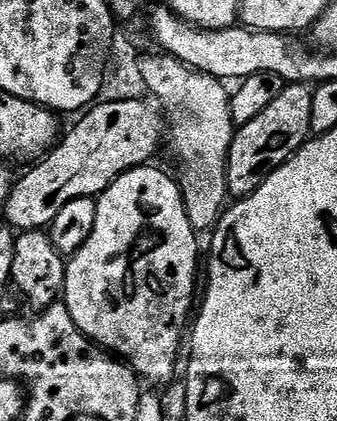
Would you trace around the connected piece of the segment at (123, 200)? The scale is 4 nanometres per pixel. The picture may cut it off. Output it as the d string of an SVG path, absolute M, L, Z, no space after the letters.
M149 164L147 166L139 166L133 170L127 170L122 176L118 176L118 180L114 180L114 184L110 184L110 188L106 188L103 194L99 195L96 203L94 228L90 232L90 236L82 244L80 251L67 259L64 271L62 301L64 307L70 312L74 324L80 329L82 334L85 334L97 346L123 359L145 383L148 381L168 384L177 377L176 357L180 354L180 341L183 338L185 341L186 331L189 329L190 319L194 314L192 297L196 294L196 261L200 258L200 246L196 243L196 239L198 239L198 233L187 219L186 208L183 206L181 183L175 177L172 179L166 171L159 170L156 164Z

